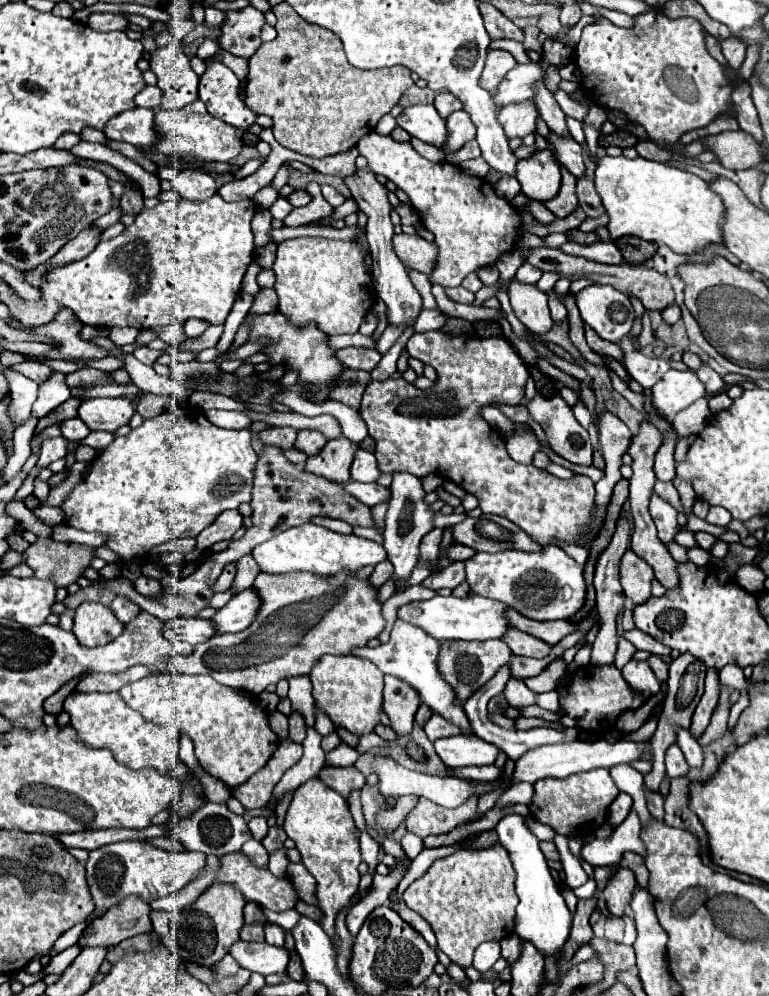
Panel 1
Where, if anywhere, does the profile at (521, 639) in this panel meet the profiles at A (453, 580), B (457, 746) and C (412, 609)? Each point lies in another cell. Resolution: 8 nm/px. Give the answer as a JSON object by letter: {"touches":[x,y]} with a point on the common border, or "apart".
{"A":"apart","B":"apart","C":{"touches":[506,632]}}

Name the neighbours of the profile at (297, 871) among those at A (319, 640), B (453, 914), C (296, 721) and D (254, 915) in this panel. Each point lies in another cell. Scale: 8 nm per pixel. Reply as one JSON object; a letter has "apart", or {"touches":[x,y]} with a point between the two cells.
{"A":"apart","B":"apart","C":"apart","D":"apart"}

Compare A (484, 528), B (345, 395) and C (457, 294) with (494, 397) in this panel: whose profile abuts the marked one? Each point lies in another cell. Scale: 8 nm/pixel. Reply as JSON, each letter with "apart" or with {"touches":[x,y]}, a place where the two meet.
{"A":{"touches":[517,525]},"B":{"touches":[362,394]},"C":"apart"}

